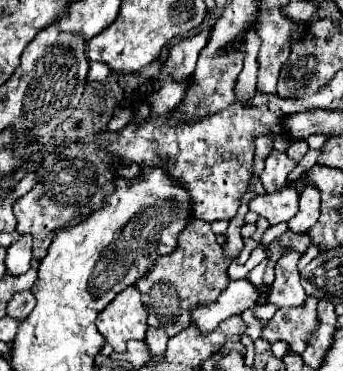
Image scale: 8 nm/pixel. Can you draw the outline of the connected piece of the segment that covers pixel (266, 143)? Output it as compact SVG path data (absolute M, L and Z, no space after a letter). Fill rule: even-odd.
M265 134L265 136L257 136L255 138L255 164L253 164L255 178L261 176L263 166L265 166L265 158L267 158L267 154L271 154L275 138L277 138L277 134L271 134L271 136Z

